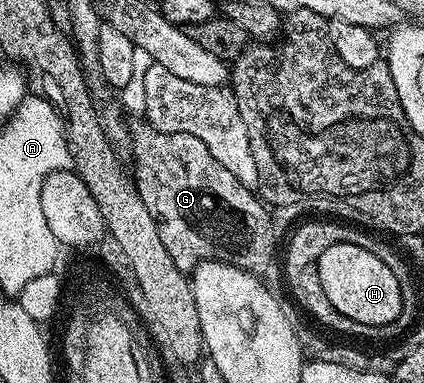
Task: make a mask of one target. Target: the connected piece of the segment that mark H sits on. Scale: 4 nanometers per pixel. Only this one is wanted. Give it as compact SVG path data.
M337 243L327 248L317 261L318 282L333 308L357 323L387 325L397 321L402 310L401 288L393 271L377 256L357 244Z

